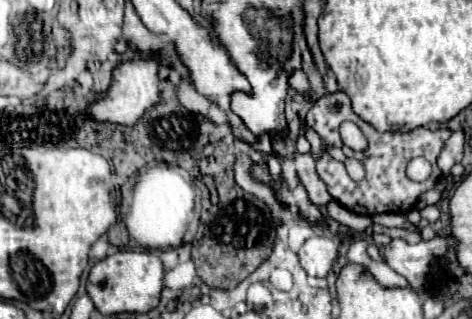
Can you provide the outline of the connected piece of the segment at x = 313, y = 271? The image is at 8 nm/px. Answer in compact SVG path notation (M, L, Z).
M314 235L302 245L298 253L300 265L310 277L326 277L338 255L338 246L337 240Z

